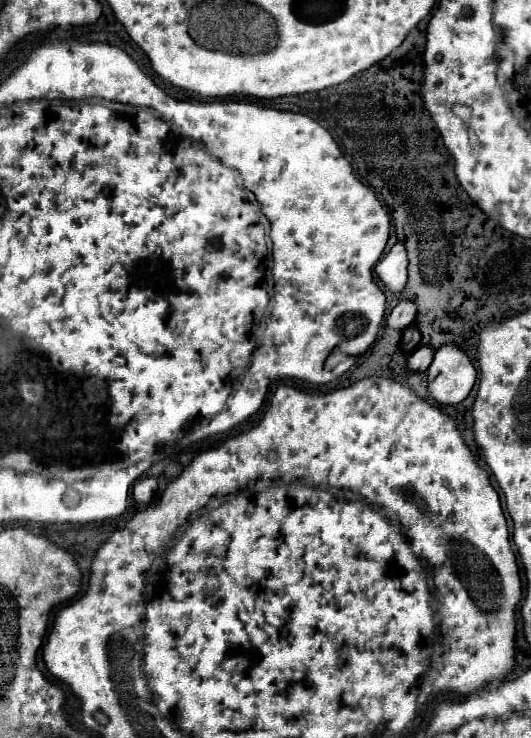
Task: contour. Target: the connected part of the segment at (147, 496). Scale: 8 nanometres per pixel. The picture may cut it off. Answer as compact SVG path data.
M143 477L133 485L133 497L139 503L151 503L157 491L157 481L155 477Z

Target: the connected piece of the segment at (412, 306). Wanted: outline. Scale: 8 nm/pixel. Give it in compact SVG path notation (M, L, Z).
M401 299L393 311L387 317L387 325L393 329L403 331L405 327L409 327L415 321L415 313L417 313L417 303L413 299Z

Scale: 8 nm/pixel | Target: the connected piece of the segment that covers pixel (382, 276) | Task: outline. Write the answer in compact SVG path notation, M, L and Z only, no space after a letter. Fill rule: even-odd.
M401 241L375 265L379 281L393 293L401 293L407 283L407 251Z

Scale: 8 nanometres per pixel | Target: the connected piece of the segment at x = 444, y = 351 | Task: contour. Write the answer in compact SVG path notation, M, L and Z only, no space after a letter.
M451 343L435 351L435 359L427 369L427 375L431 397L443 405L461 403L477 379L477 371L467 353Z

